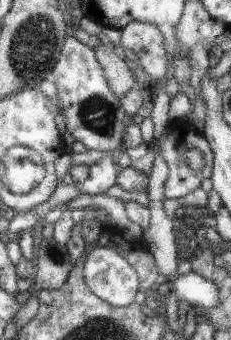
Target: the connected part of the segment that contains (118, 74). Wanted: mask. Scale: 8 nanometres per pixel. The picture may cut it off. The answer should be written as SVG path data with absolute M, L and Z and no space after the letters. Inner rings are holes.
M100 43L94 50L106 72L106 78L110 82L111 89L119 98L128 96L133 87L136 86L132 70L117 55L114 46Z

